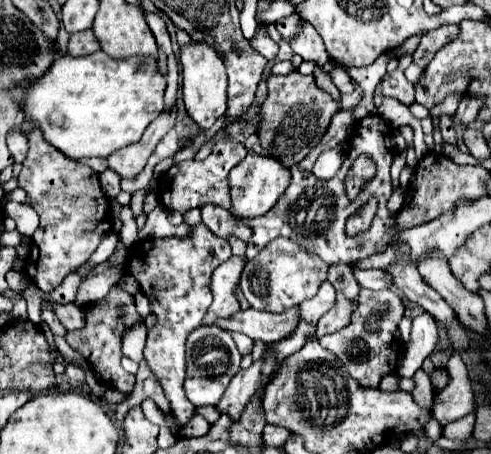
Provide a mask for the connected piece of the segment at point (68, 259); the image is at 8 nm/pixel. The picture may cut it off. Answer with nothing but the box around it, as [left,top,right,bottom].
[19,125,111,292]

